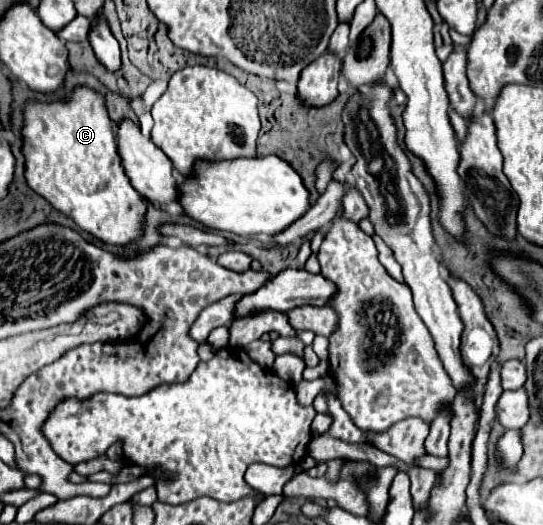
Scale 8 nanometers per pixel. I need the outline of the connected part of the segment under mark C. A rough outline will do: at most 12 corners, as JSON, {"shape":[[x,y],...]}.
{"shape":[[102,96],[26,104],[28,186],[114,246],[144,236]]}

